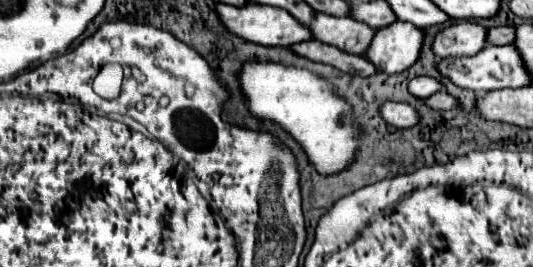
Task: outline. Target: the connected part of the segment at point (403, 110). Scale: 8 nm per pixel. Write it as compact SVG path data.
M385 102L381 106L381 118L395 128L411 128L417 124L415 108L401 102Z

